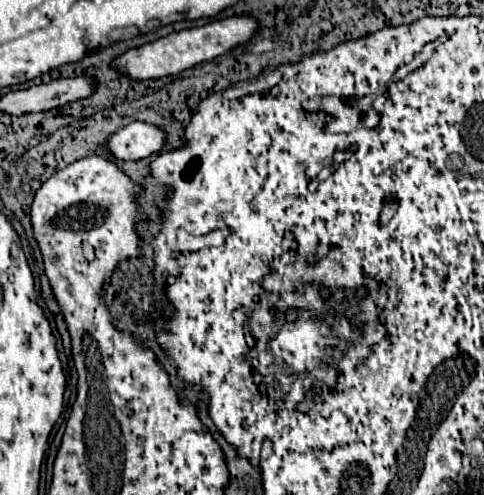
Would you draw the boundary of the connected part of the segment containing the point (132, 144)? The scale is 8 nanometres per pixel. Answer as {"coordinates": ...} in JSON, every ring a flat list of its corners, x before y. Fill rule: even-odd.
{"coordinates":[[134,121,120,131,116,131,112,137,108,137,108,149,116,159,122,161,138,161,152,153,162,151,166,135,156,129,154,125]]}

